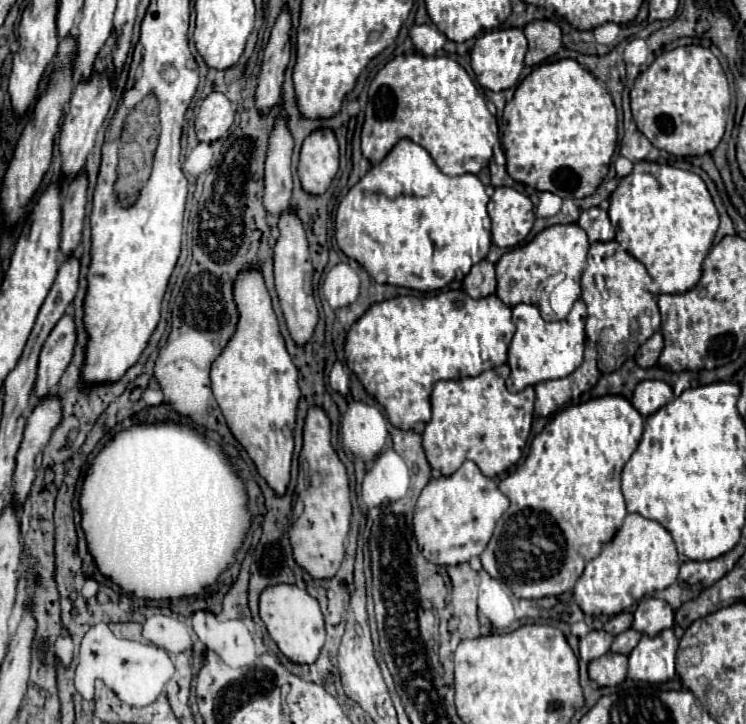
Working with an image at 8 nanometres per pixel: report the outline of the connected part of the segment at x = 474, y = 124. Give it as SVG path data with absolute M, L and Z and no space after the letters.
M420 53L398 55L370 83L362 153L372 163L378 163L402 137L420 143L446 175L478 173L492 159L492 147L498 143L498 123L460 63L450 57L426 57Z

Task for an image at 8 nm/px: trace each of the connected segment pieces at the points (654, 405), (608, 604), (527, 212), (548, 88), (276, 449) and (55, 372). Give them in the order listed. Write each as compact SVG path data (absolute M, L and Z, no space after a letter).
M642 381L636 385L630 403L642 417L648 417L648 415L656 413L660 407L664 407L666 403L670 403L672 399L674 399L674 391L668 383Z
M628 513L616 537L602 547L598 557L588 561L574 585L574 601L584 615L616 615L630 609L644 595L670 587L678 577L678 569L680 557L672 535L660 523L644 519L638 513Z
M496 187L488 203L492 221L492 243L506 249L524 241L534 225L532 201L510 187Z
M560 59L538 65L516 89L514 99L504 109L502 147L506 153L508 175L536 191L550 191L562 199L592 195L608 175L616 151L616 109L612 97L592 73L582 69L574 59Z
M258 271L240 273L234 283L240 321L222 355L212 363L212 391L238 443L248 451L260 477L282 497L290 483L294 455L294 425L300 401L298 371L286 351L270 295Z
M64 315L52 333L48 335L38 361L38 373L36 373L36 399L44 397L44 393L54 393L58 387L58 381L68 367L72 359L76 343L74 333L74 321L70 315Z

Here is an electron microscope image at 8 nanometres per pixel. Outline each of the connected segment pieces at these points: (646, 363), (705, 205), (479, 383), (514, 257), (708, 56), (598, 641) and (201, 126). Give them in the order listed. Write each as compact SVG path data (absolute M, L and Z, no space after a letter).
M656 331L644 345L640 345L640 349L636 351L636 363L640 367L654 367L658 363L658 357L662 353L664 341L662 341L662 333Z
M652 161L634 163L632 173L620 179L610 197L608 217L616 231L616 241L650 273L650 291L654 295L686 293L698 283L702 261L720 223L706 183L696 173Z
M500 365L498 369L488 369L476 377L438 381L434 385L432 419L426 423L426 429L422 433L422 445L432 469L440 471L442 475L452 475L464 463L464 459L470 459L478 465L478 469L486 477L498 477L520 461L522 449L526 445L526 439L530 435L530 425L532 425L534 389L526 387L522 393L516 393L516 395L510 393L506 389L508 375L510 375L508 365Z
M552 225L540 231L530 243L506 251L500 261L496 263L496 279L498 289L496 295L508 305L514 307L518 303L536 303L536 287L542 279L552 273L566 273L566 277L580 283L580 275L586 267L586 253L588 253L588 237L578 225Z
M688 45L662 53L638 75L630 91L630 105L640 133L658 149L678 157L706 155L724 135L730 89L716 55L700 45Z
M590 631L586 637L580 639L580 659L582 661L592 661L602 657L610 645L612 645L612 635L606 631Z
M210 93L198 115L196 115L196 137L198 141L212 143L228 133L234 123L234 107L222 93Z

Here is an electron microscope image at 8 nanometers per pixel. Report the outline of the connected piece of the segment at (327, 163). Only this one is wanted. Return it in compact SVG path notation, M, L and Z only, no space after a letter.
M318 129L304 139L298 163L302 189L322 195L338 173L338 141L330 129Z

